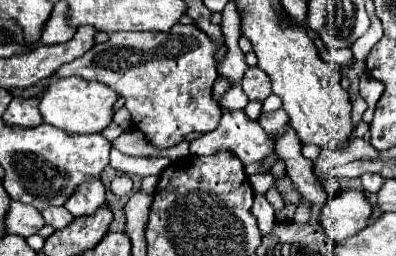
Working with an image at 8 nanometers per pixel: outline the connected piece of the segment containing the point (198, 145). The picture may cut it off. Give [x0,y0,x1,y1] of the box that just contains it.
[190,110,274,166]

